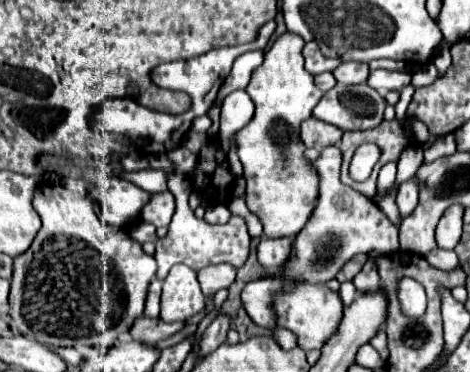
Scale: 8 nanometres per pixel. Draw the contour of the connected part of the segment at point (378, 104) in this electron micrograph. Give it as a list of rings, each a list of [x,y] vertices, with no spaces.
[[[336,85],[324,93],[314,117],[340,127],[342,131],[374,129],[384,121],[386,99],[370,85]]]

